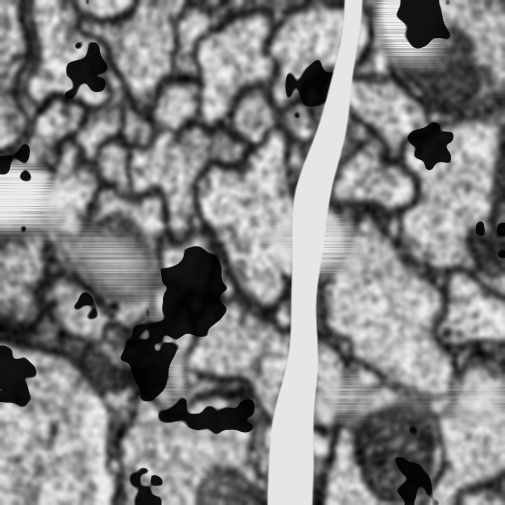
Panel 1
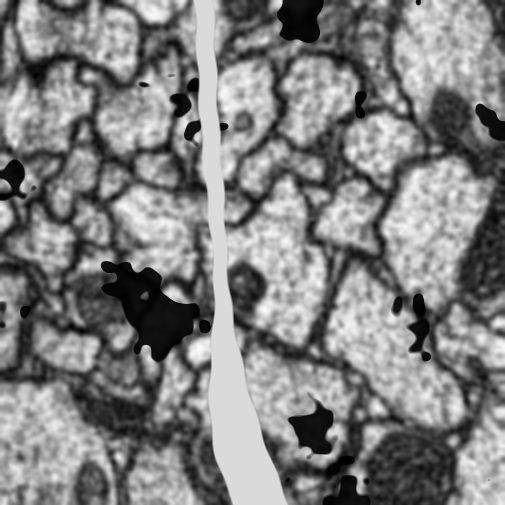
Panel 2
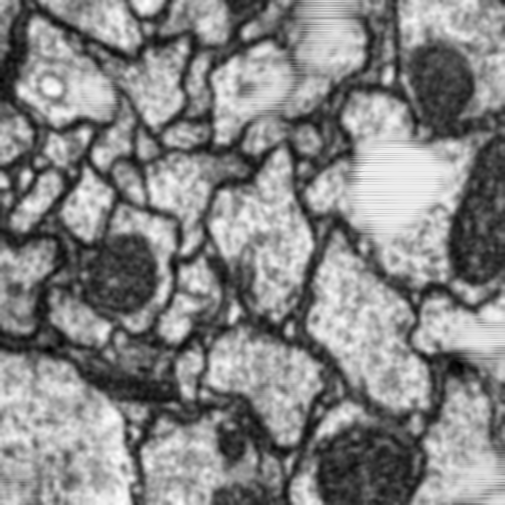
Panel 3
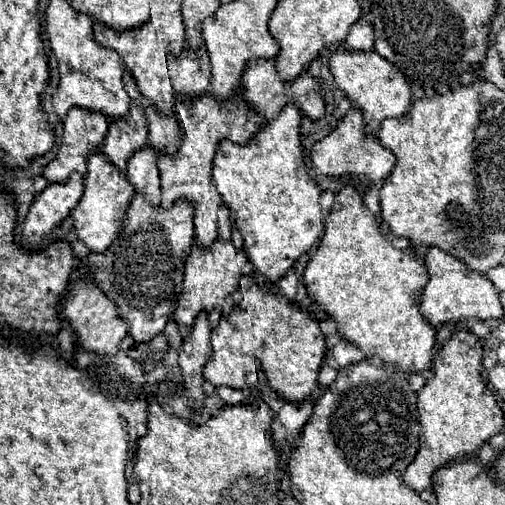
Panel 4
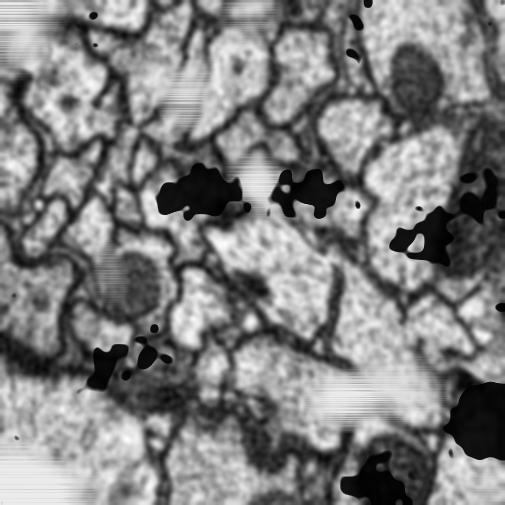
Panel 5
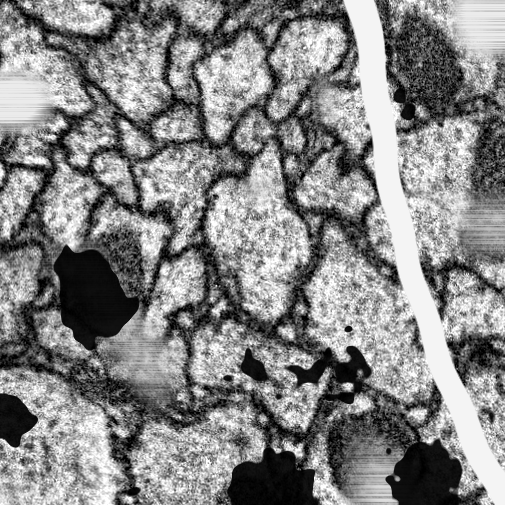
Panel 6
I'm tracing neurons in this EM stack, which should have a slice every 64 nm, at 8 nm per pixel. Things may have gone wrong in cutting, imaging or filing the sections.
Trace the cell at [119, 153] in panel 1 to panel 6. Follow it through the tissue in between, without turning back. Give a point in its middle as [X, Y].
[113, 173]

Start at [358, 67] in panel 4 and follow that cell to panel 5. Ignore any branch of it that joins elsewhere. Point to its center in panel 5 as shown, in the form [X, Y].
[352, 128]

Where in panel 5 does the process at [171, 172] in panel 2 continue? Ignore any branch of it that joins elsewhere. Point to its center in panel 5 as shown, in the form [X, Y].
[171, 127]

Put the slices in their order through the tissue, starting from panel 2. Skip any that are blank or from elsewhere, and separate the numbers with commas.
2, 5, 3, 6, 1, 4

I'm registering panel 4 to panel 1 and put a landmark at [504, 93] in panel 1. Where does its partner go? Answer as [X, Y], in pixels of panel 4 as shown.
[484, 75]

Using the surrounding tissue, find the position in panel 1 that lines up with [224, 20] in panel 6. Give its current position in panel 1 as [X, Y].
[226, 6]

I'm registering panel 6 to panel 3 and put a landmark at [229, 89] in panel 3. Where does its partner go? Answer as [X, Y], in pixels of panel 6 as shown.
[216, 91]

